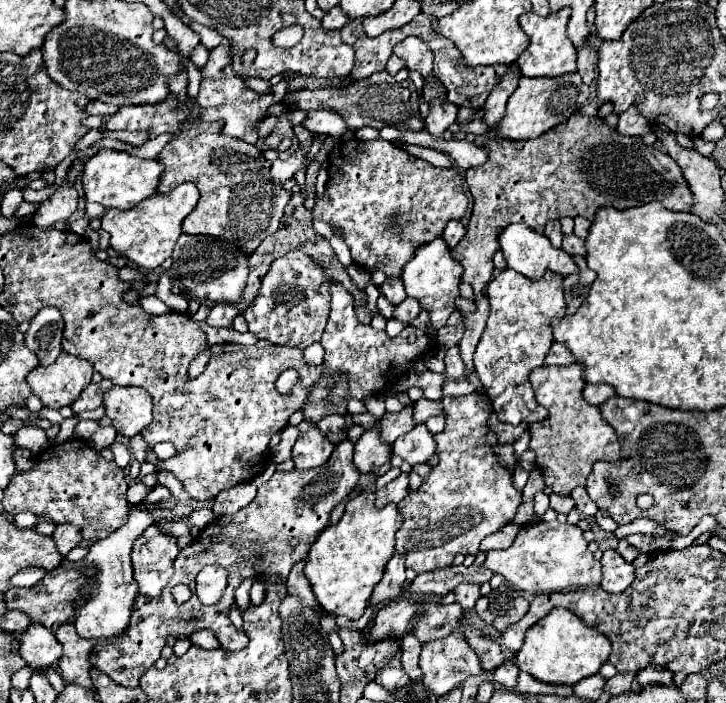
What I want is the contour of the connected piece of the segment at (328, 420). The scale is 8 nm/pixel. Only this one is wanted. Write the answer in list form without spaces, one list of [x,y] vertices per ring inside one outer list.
[[[332,414],[332,416],[326,416],[320,424],[318,424],[320,432],[332,442],[332,444],[338,444],[342,440],[346,440],[346,432],[348,432],[348,426],[346,426],[346,420],[344,416],[338,416],[338,414]]]

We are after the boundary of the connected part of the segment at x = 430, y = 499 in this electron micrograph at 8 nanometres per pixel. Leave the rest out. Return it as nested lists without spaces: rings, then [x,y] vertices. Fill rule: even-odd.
[[[468,394],[462,398],[444,396],[444,416],[446,426],[440,434],[434,434],[436,454],[440,462],[430,470],[418,490],[408,488],[408,494],[398,502],[400,514],[404,516],[402,528],[396,532],[396,552],[406,556],[406,566],[416,572],[428,572],[446,568],[452,564],[458,552],[476,554],[480,550],[482,538],[498,532],[504,524],[512,522],[518,506],[522,504],[522,492],[514,488],[512,472],[500,464],[500,456],[486,444],[486,418],[490,406],[484,402],[482,394]]]

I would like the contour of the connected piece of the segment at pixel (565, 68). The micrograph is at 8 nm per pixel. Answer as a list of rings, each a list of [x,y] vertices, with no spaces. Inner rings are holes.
[[[562,8],[554,14],[548,14],[546,18],[540,18],[534,12],[522,14],[518,18],[520,28],[530,38],[528,48],[516,60],[522,76],[530,76],[530,78],[532,76],[550,76],[552,78],[552,76],[562,76],[562,74],[576,70],[576,48],[572,46],[568,34],[566,34],[568,16],[570,16],[570,8]]]

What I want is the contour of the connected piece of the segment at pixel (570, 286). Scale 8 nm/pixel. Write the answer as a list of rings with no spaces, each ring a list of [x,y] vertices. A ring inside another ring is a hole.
[[[574,256],[574,262],[576,262],[576,266],[578,266],[578,272],[576,272],[576,274],[568,274],[568,276],[564,278],[566,306],[568,306],[566,314],[574,314],[574,312],[580,308],[580,304],[584,302],[584,296],[586,296],[588,290],[590,290],[590,284],[592,284],[594,278],[596,278],[596,272],[586,266],[584,256]]]

